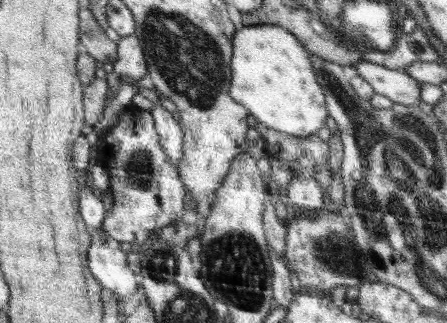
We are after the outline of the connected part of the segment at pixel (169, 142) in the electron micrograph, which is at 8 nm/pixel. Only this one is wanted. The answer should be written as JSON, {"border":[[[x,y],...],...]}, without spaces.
{"border":[[[159,101],[153,105],[151,111],[156,117],[156,127],[160,133],[160,143],[164,146],[164,151],[168,153],[169,160],[179,163],[183,157],[183,132],[179,122]]]}

